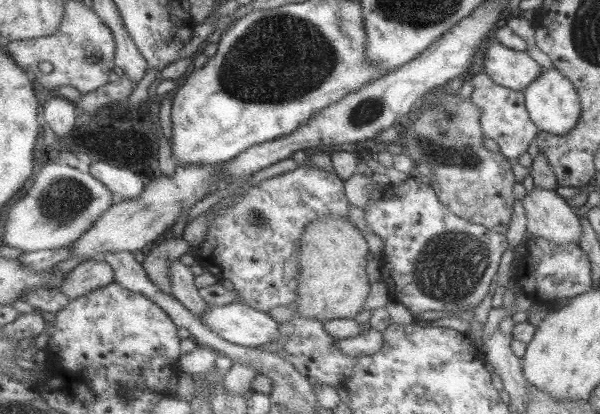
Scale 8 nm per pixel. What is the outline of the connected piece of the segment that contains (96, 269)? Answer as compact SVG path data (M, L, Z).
M94 258L84 263L79 262L66 276L65 281L58 284L58 289L72 300L91 290L114 283L114 268L109 262Z

